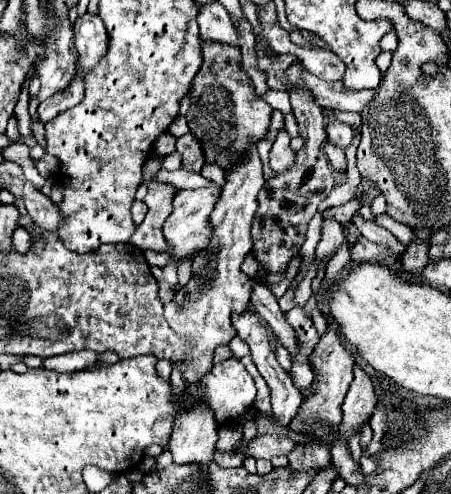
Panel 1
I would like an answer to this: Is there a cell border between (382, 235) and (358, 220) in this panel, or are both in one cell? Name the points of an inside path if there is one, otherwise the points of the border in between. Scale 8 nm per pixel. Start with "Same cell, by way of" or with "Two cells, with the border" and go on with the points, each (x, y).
Same cell, by way of (368, 228)

